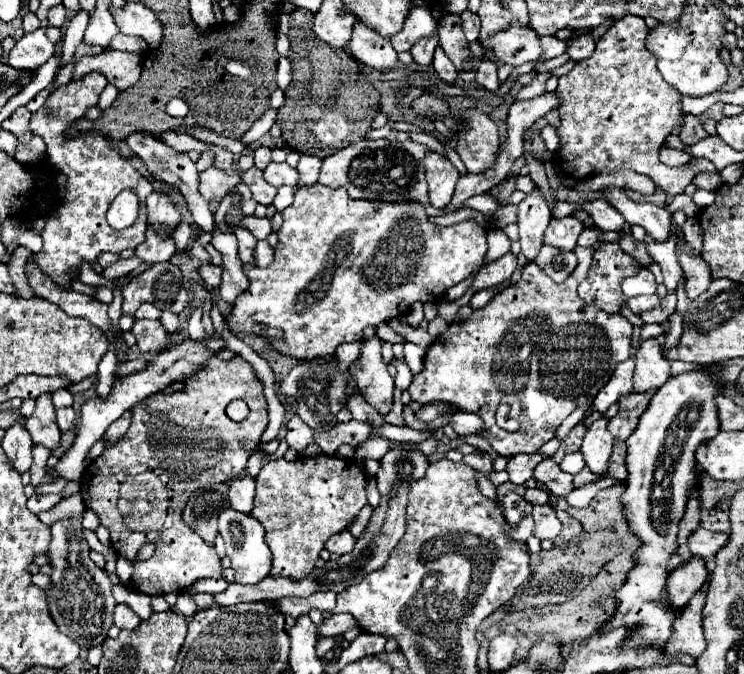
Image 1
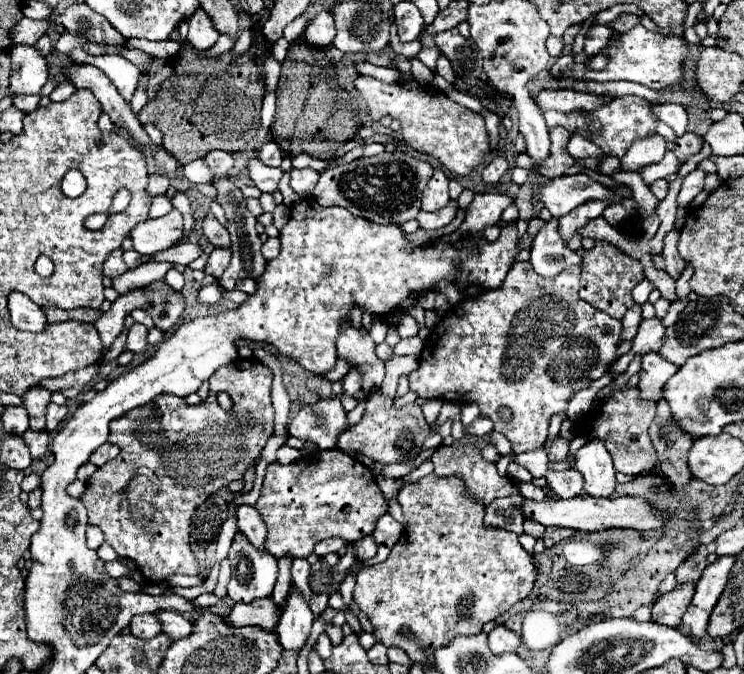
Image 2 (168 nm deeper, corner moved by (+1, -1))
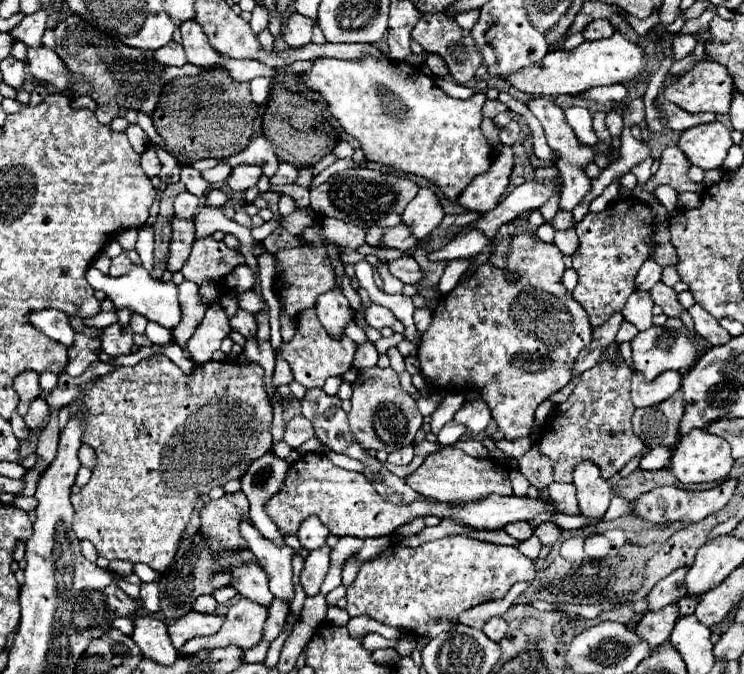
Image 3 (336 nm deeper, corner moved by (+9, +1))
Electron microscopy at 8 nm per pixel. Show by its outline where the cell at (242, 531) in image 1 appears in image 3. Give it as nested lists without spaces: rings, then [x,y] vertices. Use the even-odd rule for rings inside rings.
[[[243,563],[239,567],[233,567],[231,575],[233,575],[231,587],[235,587],[239,591],[239,595],[243,595],[263,607],[269,607],[273,603],[275,597],[269,591],[269,579],[261,567]]]

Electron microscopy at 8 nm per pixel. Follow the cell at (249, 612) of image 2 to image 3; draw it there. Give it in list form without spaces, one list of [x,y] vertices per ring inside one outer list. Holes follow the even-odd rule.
[[[191,611],[185,617],[181,617],[179,621],[167,625],[167,633],[169,633],[169,639],[171,639],[173,647],[179,651],[189,639],[203,637],[203,635],[213,635],[213,633],[219,631],[221,625],[223,625],[223,615],[211,617],[211,615]]]

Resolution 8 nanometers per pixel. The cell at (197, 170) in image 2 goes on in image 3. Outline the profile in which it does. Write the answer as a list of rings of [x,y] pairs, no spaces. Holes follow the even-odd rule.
[[[219,161],[219,165],[215,165],[213,169],[203,171],[203,179],[207,179],[213,187],[221,187],[229,173],[231,173],[231,167],[225,161]]]

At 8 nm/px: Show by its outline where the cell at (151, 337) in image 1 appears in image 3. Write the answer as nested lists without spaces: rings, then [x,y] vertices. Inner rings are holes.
[[[113,323],[109,327],[103,329],[101,335],[101,349],[111,357],[119,357],[119,355],[129,355],[133,347],[133,331],[131,327]]]

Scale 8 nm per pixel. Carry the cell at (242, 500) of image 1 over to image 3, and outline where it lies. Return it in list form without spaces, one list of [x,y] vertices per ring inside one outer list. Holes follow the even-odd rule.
[[[247,519],[241,521],[241,535],[247,541],[249,549],[255,553],[255,557],[261,561],[267,577],[271,593],[277,599],[291,601],[293,599],[293,573],[291,573],[291,557],[293,549],[289,545],[275,545],[273,541],[265,539],[255,525],[251,525]]]

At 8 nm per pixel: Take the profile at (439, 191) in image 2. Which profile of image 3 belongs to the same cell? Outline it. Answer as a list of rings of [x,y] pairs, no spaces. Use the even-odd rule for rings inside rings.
[[[421,187],[415,199],[405,207],[401,223],[409,227],[411,235],[421,241],[427,237],[443,219],[443,207],[437,201],[437,195],[429,187]]]

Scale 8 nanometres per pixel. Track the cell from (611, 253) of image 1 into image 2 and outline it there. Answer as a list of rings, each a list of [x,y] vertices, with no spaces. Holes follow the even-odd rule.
[[[597,241],[591,251],[583,255],[583,273],[581,273],[581,289],[579,297],[599,311],[605,311],[609,317],[621,319],[629,307],[633,307],[631,289],[643,281],[643,267],[639,261],[631,259],[629,255],[623,255],[615,245],[607,241]]]

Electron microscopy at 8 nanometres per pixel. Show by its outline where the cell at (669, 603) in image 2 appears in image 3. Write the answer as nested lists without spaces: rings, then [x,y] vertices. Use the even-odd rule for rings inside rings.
[[[675,603],[663,607],[659,613],[647,613],[643,617],[643,623],[639,623],[635,627],[635,633],[649,645],[649,647],[657,647],[665,641],[669,641],[669,635],[675,627],[677,621],[677,609]]]

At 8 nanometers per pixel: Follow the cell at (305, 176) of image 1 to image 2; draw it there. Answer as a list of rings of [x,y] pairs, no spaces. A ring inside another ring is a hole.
[[[293,169],[291,171],[291,187],[297,195],[309,197],[319,181],[319,173],[315,169]]]

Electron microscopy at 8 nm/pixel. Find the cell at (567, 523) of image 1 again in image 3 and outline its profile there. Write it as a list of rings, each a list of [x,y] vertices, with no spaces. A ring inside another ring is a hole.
[[[543,523],[543,525],[539,525],[533,533],[539,537],[539,541],[541,541],[541,545],[543,545],[539,557],[547,557],[547,553],[549,553],[551,547],[555,545],[555,541],[561,537],[561,529],[559,529],[557,525],[553,525],[553,523]]]

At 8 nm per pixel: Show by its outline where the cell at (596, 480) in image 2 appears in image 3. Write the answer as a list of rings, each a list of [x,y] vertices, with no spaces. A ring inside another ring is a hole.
[[[583,461],[583,465],[575,469],[573,483],[577,487],[577,501],[579,501],[581,515],[595,521],[601,519],[609,509],[613,491],[611,485],[601,479],[599,467],[591,465],[589,461]]]

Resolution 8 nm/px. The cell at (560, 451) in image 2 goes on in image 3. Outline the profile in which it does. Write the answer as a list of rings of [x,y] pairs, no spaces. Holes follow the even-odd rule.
[[[533,443],[533,447],[519,459],[519,469],[521,469],[521,473],[531,481],[531,485],[537,487],[537,489],[549,487],[549,485],[553,483],[551,461],[537,451],[537,445],[535,445],[535,443]]]

